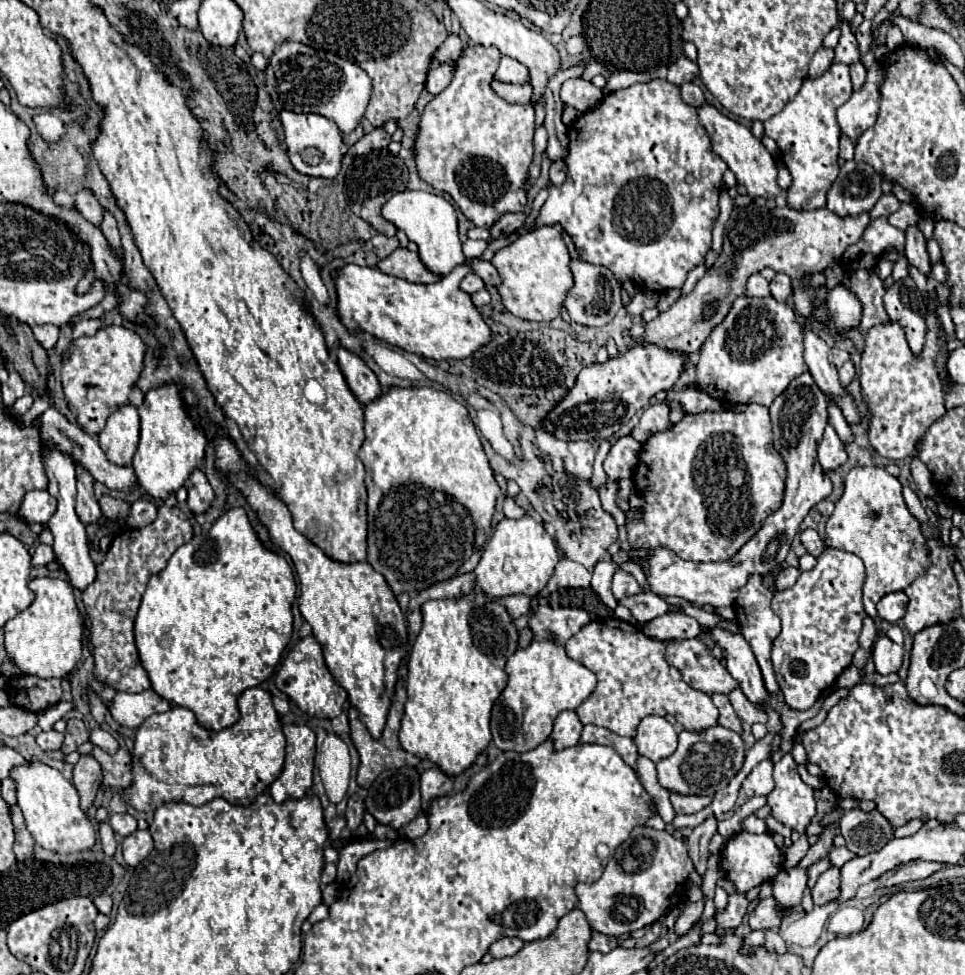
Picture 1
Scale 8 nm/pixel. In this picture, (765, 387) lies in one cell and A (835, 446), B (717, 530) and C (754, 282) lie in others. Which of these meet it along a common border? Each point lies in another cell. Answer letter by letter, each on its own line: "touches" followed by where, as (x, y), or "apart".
A: apart
B: touches (759, 404)
C: touches (757, 297)

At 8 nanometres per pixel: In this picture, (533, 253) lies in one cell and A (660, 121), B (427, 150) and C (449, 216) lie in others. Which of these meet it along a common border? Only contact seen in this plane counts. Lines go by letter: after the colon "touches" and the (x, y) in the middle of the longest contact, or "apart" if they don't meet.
A: touches (547, 225)
B: apart
C: apart

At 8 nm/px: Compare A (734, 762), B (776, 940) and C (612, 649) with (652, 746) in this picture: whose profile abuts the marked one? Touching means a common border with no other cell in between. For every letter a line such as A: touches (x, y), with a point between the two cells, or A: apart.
A: touches (674, 751)
B: apart
C: touches (644, 718)

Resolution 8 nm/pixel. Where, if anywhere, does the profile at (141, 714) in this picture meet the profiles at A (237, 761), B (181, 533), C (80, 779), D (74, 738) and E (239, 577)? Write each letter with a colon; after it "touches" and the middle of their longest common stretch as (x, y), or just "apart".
A: touches (154, 714)
B: touches (133, 692)
C: apart
D: apart
E: touches (161, 696)

